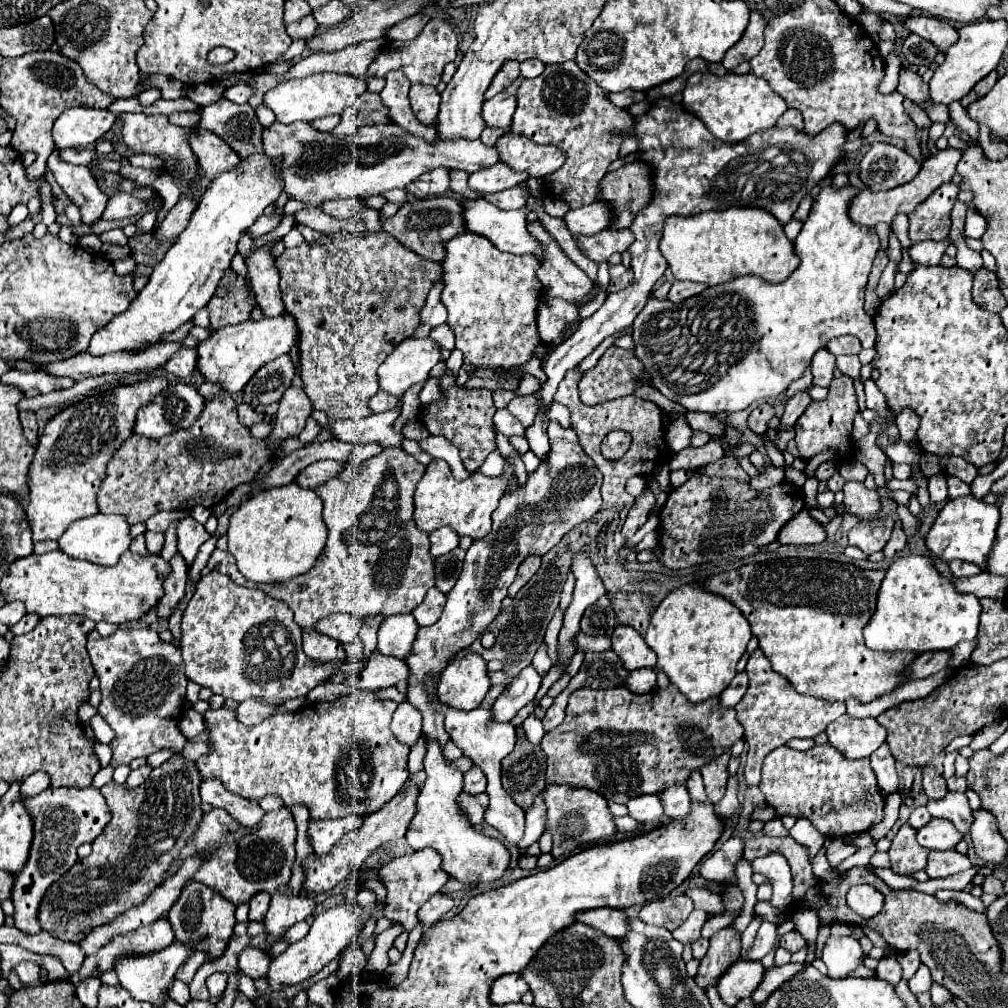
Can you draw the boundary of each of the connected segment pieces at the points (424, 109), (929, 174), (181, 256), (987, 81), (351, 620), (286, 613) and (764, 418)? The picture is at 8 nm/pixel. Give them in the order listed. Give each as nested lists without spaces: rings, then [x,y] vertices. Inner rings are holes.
[[[413,85],[409,91],[409,99],[415,117],[425,125],[435,125],[437,109],[441,103],[441,95],[437,93],[437,89],[427,85]]]
[[[947,147],[945,151],[939,151],[939,153],[931,155],[931,157],[923,163],[919,175],[917,175],[909,185],[901,185],[901,187],[897,187],[897,189],[879,191],[879,193],[867,189],[867,187],[859,181],[857,173],[851,173],[851,175],[849,175],[849,183],[851,183],[851,187],[857,189],[857,193],[855,193],[855,197],[851,199],[849,217],[851,217],[855,223],[859,223],[859,225],[875,227],[875,225],[881,223],[881,221],[891,223],[897,213],[907,213],[907,215],[913,213],[913,209],[915,209],[917,205],[921,205],[935,189],[939,189],[941,185],[945,185],[945,183],[951,181],[951,177],[955,175],[955,167],[957,167],[959,159],[961,159],[961,149]]]
[[[251,155],[239,163],[239,169],[217,177],[203,193],[187,229],[177,237],[163,261],[157,263],[149,283],[125,311],[129,313],[129,319],[117,315],[105,329],[97,331],[88,352],[99,357],[113,351],[143,347],[159,341],[165,331],[175,331],[183,323],[191,321],[193,315],[213,297],[223,271],[237,253],[241,233],[251,227],[259,215],[263,215],[267,205],[277,201],[281,191],[283,183],[277,179],[273,161],[267,155]]]
[[[993,71],[993,73],[989,73],[987,77],[983,77],[971,91],[969,91],[969,95],[965,95],[963,99],[961,99],[961,105],[963,107],[967,107],[967,103],[973,103],[973,101],[977,101],[977,99],[981,99],[983,95],[987,95],[989,91],[991,91],[991,87],[997,83],[997,71]]]
[[[337,613],[337,615],[323,617],[321,621],[317,621],[313,631],[321,633],[321,635],[327,635],[331,639],[337,639],[343,645],[349,645],[357,637],[359,627],[361,627],[361,621],[357,617],[345,615],[345,613]]]
[[[211,571],[209,575],[199,579],[195,595],[191,597],[181,621],[179,649],[185,661],[187,679],[199,683],[201,687],[209,687],[213,693],[223,695],[225,699],[235,699],[239,703],[253,697],[265,697],[271,703],[305,697],[315,685],[329,679],[341,663],[313,663],[303,653],[301,639],[297,639],[297,629],[293,623],[293,611],[283,601],[277,601],[261,593],[259,589],[241,587],[227,575]]]
[[[761,403],[757,409],[753,409],[753,413],[749,415],[749,427],[763,435],[767,431],[767,423],[771,421],[771,417],[775,417],[775,409],[769,403]]]

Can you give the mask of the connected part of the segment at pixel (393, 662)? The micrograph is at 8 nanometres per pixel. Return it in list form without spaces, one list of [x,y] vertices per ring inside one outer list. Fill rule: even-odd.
[[[375,649],[367,661],[357,689],[373,691],[381,687],[391,687],[403,679],[409,679],[409,667],[405,665],[405,661],[397,657],[385,657]]]

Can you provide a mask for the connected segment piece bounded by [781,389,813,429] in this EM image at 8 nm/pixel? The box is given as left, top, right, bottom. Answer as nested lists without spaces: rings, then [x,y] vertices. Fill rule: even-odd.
[[[803,389],[803,391],[799,391],[797,395],[793,395],[793,397],[787,401],[787,405],[785,405],[785,413],[783,413],[783,417],[781,417],[781,429],[783,429],[783,427],[793,427],[795,421],[803,415],[803,411],[807,409],[807,405],[809,405],[811,401],[813,401],[813,399],[811,399],[811,395],[809,395],[809,389]]]

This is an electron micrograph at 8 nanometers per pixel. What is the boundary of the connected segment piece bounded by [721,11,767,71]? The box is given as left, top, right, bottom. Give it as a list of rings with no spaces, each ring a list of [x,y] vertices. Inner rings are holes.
[[[751,11],[751,19],[749,19],[749,25],[747,25],[741,41],[737,41],[737,45],[733,45],[721,61],[727,71],[733,71],[733,67],[751,59],[755,53],[759,53],[759,49],[763,47],[765,25],[767,25],[765,17],[759,11]]]

